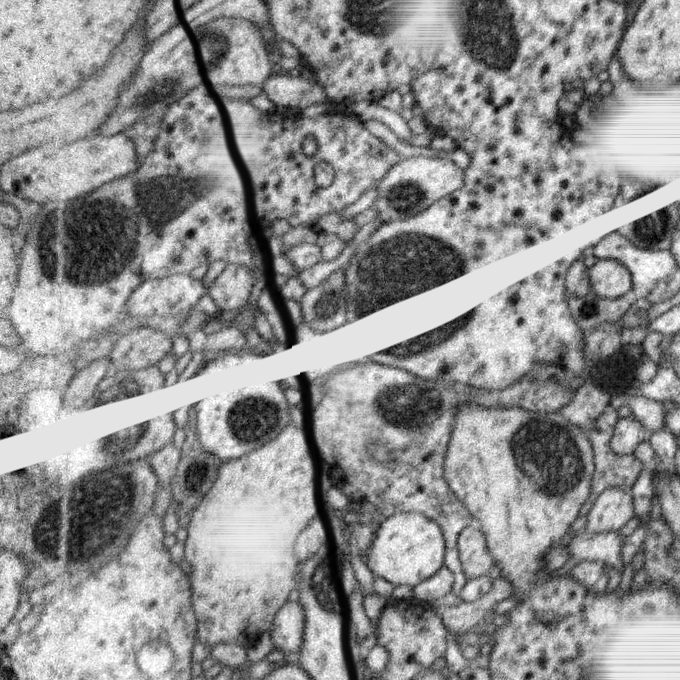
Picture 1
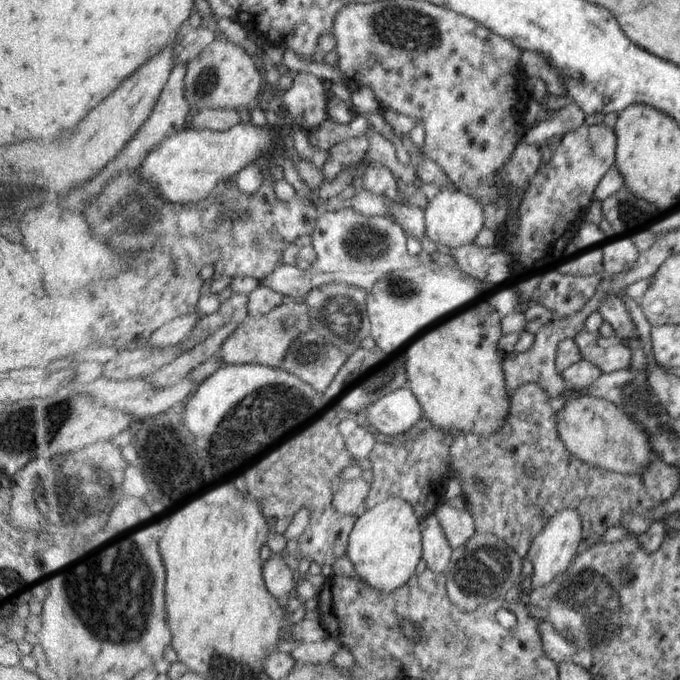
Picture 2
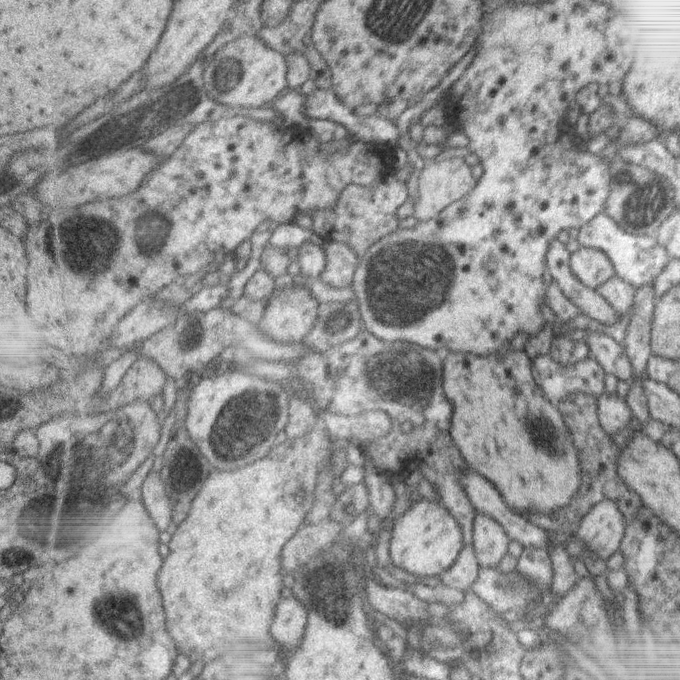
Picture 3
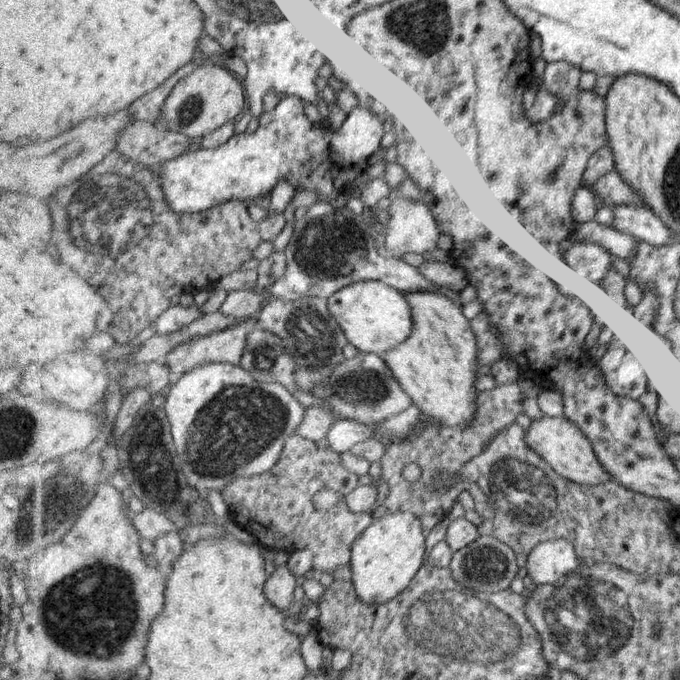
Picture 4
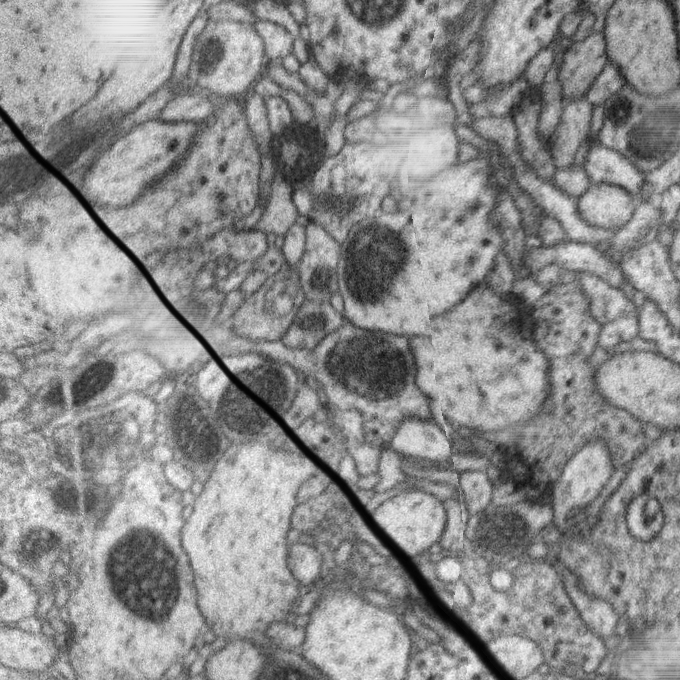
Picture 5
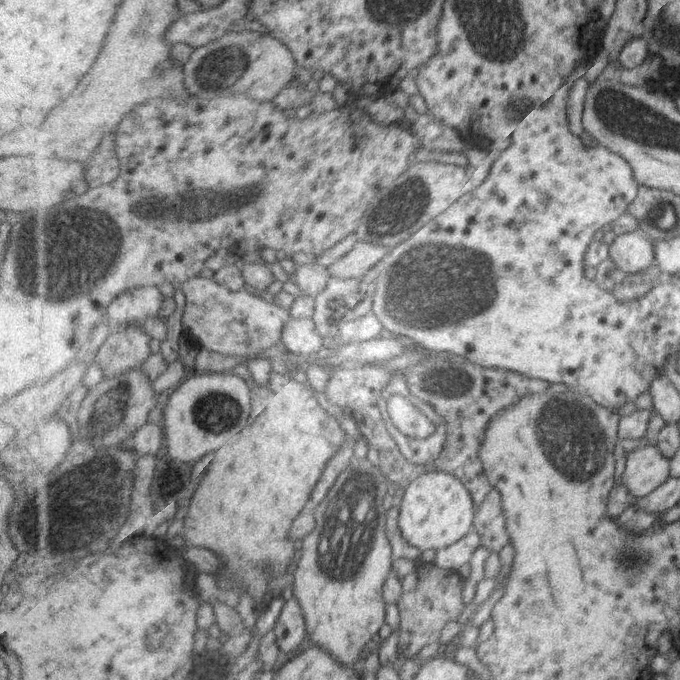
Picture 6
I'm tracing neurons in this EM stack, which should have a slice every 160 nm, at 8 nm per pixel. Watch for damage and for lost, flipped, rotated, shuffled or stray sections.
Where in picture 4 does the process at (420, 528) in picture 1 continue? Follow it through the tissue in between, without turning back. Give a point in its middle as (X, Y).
(389, 554)

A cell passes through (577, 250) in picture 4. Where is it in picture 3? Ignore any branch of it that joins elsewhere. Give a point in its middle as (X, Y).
(592, 267)

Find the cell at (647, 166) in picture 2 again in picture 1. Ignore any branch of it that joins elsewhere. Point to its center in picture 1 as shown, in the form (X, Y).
(663, 45)

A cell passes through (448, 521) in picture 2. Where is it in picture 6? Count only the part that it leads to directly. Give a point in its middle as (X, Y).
(490, 522)

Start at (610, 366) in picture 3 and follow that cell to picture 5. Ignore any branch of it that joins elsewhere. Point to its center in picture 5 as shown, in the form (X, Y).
(577, 257)

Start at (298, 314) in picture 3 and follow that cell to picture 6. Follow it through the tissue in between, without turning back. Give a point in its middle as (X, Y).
(302, 337)

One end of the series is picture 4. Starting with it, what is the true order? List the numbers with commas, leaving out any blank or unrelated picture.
4, 2, 5, 3, 1, 6

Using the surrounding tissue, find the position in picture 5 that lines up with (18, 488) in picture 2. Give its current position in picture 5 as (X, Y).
(45, 455)

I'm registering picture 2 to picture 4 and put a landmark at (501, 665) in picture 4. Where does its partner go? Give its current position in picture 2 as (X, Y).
(496, 675)

